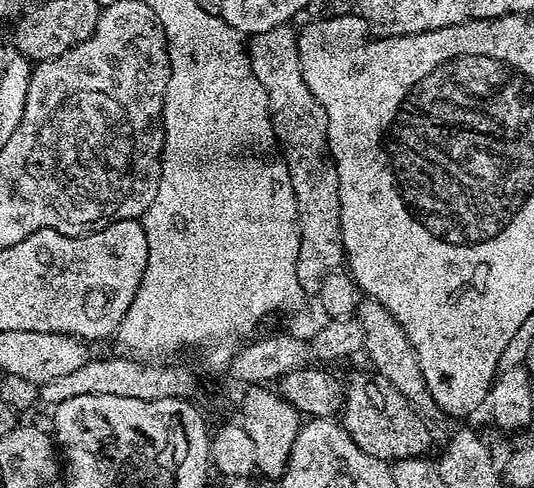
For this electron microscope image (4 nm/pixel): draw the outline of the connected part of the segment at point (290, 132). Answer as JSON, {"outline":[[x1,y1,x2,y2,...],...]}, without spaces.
{"outline":[[288,25,275,27,251,36,246,50,250,69,254,69,254,77,258,77,258,85,266,89,276,144,284,156,290,185,294,189,300,222,296,285,301,292,316,293,323,279,345,262,344,246,340,240,342,209,338,197,338,169,328,148,328,118,302,77,297,32,290,28]]}

